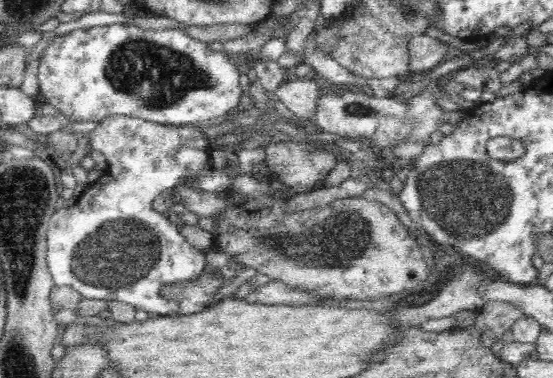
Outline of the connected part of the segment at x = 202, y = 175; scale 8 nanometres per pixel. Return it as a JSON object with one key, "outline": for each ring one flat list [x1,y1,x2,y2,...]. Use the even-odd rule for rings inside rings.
{"outline":[[116,115,100,121,99,125,89,133,89,144,91,144,93,149,97,149,105,156,108,164,107,172,105,172,93,186,87,187,81,196,74,199,69,204,66,204,63,208,57,209,50,218,47,233,47,264,49,265,51,275,53,275,54,284,69,285,78,290,83,298,93,298,105,301,119,300,120,302,131,304,135,310,141,309,147,313,153,313,160,316,173,315,179,311,180,302,178,302,178,300,166,298,163,296,163,293,161,293,161,290,163,290,165,286,175,286,175,284,185,284,185,282,193,284,193,282,197,282,197,280,203,276,203,272,209,270,210,267,208,262,205,261,205,253,192,247,186,241,185,236,182,236,181,233,179,233,179,229,177,229,177,225,175,225,173,219,166,218,163,214,155,211,152,207,152,202,160,193,171,193,171,191,179,184,185,184,185,182,189,182,189,184,197,191,226,191,238,173,230,172,226,167,224,169,216,170,212,167,212,163,208,162,210,159,210,142,205,135,203,125,200,124,170,126,151,123,141,118]]}

